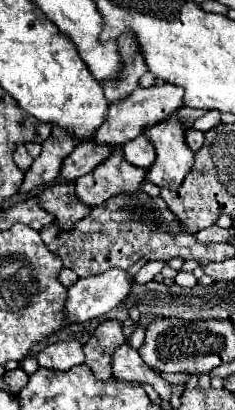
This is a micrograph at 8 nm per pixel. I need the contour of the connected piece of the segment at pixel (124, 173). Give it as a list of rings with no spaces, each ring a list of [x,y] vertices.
[[[113,147],[113,153],[107,161],[75,181],[75,193],[85,205],[95,207],[105,203],[113,195],[141,191],[145,173],[145,169],[137,169],[135,165],[129,165],[129,161],[125,161],[121,147]]]

